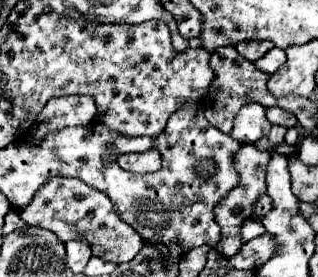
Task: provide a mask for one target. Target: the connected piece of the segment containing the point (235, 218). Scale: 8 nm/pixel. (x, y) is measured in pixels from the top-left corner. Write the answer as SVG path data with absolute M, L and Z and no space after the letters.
M245 144L237 154L235 154L235 166L241 174L239 186L235 190L231 190L217 206L215 206L215 218L217 224L221 226L221 234L223 234L223 242L219 242L219 252L223 256L235 256L243 242L239 242L239 226L243 226L245 220L253 218L253 206L259 200L259 196L267 194L267 184L265 184L265 174L267 174L267 162L271 160L269 152L261 152L257 150L253 144Z

